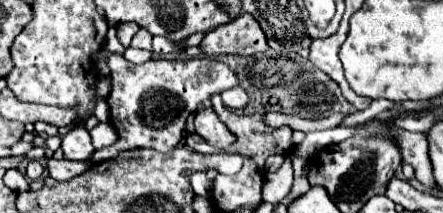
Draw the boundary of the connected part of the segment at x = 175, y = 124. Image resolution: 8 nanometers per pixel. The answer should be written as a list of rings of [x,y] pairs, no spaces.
[[[106,49],[100,55],[108,57],[112,91],[106,99],[110,107],[110,123],[118,133],[118,141],[110,147],[102,147],[92,155],[94,163],[102,163],[106,159],[114,159],[124,149],[156,149],[166,153],[174,149],[182,141],[184,123],[188,115],[198,111],[200,103],[214,93],[222,93],[238,85],[238,77],[230,71],[228,65],[214,61],[210,57],[198,57],[190,61],[166,61],[166,59],[150,59],[148,63],[134,65],[122,55],[110,53]]]

